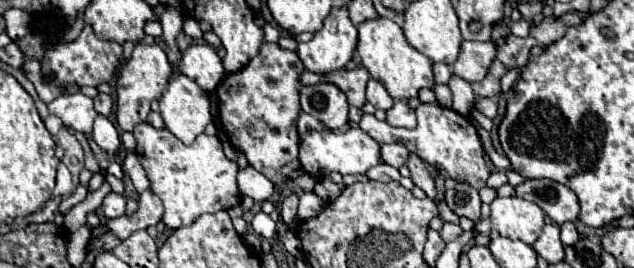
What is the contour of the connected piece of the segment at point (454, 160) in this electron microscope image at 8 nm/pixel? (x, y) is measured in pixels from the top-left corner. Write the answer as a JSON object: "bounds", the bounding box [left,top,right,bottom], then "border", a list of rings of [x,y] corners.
{"bounds":[359,103,491,189],"border":[[[421,103],[415,109],[415,113],[417,113],[415,129],[391,127],[387,121],[379,121],[375,115],[367,115],[367,113],[359,121],[359,127],[379,143],[403,143],[405,147],[409,147],[411,153],[419,155],[423,161],[437,167],[445,177],[469,183],[475,189],[483,189],[487,185],[491,169],[487,167],[481,149],[481,139],[477,135],[475,125],[465,115],[459,115],[453,109],[445,109],[439,103],[431,103],[431,105]]]}

